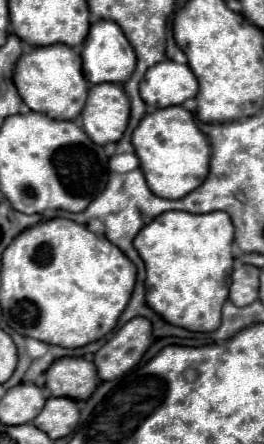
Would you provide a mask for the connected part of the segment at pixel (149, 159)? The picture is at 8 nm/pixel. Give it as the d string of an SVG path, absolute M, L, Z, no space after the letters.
M181 105L147 113L133 131L133 147L141 161L147 185L159 197L181 199L195 191L195 187L199 187L199 183L207 177L211 145L197 127L193 113Z

